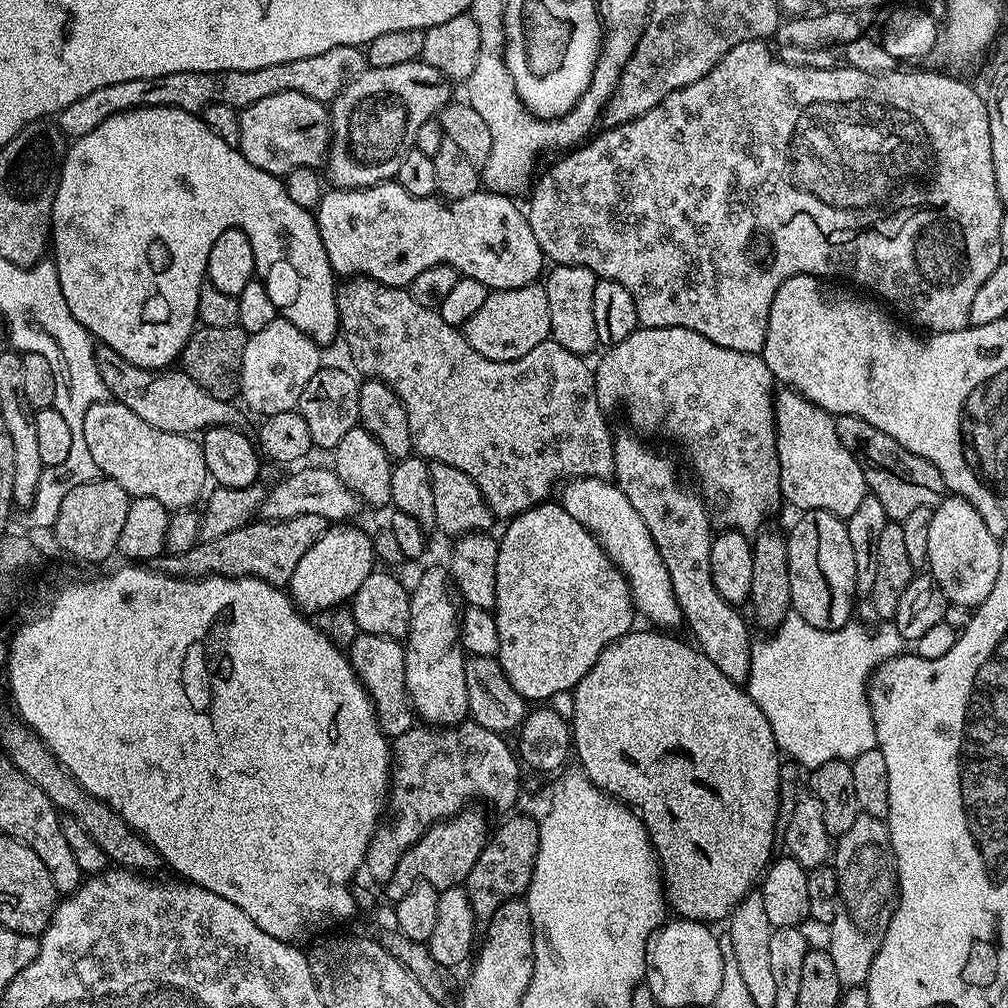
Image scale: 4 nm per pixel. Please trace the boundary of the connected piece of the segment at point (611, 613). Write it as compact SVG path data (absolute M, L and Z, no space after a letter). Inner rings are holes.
M545 502L537 508L531 508L523 512L521 516L513 516L507 521L508 529L504 537L499 537L498 543L498 570L496 571L496 606L494 615L498 626L498 659L510 686L518 690L518 694L528 702L548 702L560 692L572 692L584 675L598 662L602 650L608 644L613 644L618 638L622 638L628 632L633 631L632 616L634 617L634 605L632 592L628 588L628 579L621 574L619 568L612 563L611 558L604 553L600 543L596 541L591 532L587 532L559 503Z

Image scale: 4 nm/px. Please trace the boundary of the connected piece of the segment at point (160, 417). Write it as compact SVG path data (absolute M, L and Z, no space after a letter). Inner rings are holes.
M104 345L97 347L97 364L109 395L117 403L133 410L138 418L155 429L194 436L212 428L245 427L246 420L238 410L237 403L214 398L208 391L202 390L183 370L172 372L173 370L151 370L134 366L116 350Z

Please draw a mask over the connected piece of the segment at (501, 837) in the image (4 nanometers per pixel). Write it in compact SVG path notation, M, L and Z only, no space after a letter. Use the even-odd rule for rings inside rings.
M531 815L512 816L509 820L502 821L497 828L495 825L466 881L470 910L476 915L477 921L487 922L494 910L502 906L502 902L523 897L527 893L537 854L538 826L532 821Z

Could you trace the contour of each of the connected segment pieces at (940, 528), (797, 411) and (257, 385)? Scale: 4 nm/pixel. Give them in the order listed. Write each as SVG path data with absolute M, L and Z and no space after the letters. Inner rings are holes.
M945 495L944 501L932 509L930 546L927 571L930 573L949 605L961 604L967 610L975 609L994 590L1000 565L1000 540L982 522L982 514L960 496Z
M780 390L775 393L776 406L776 449L778 450L778 466L780 467L780 494L785 501L788 500L796 510L822 510L841 518L847 518L858 510L862 498L869 495L868 483L862 474L862 466L842 446L842 438L838 438L838 430L833 413L820 408L814 402L800 395L795 390Z
M277 318L263 330L251 333L242 354L239 395L261 417L291 412L299 405L306 382L321 368L321 349L288 320Z

